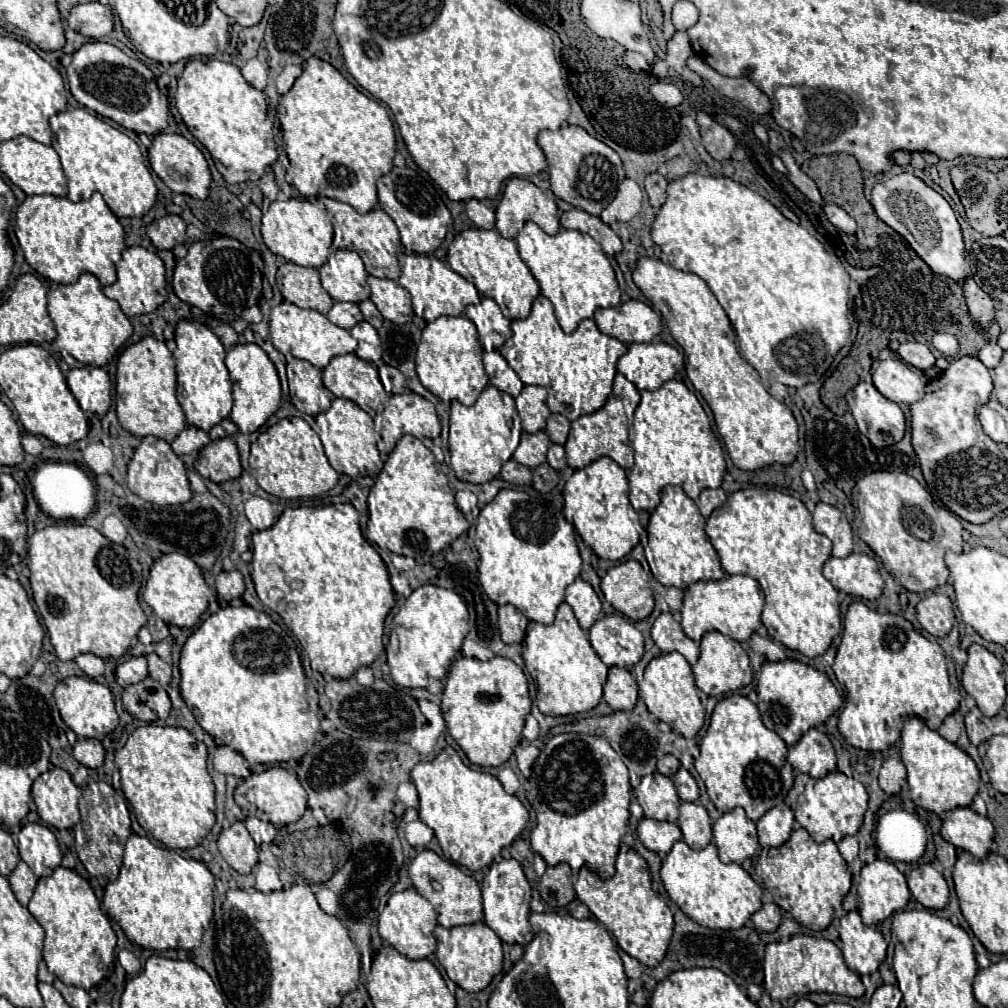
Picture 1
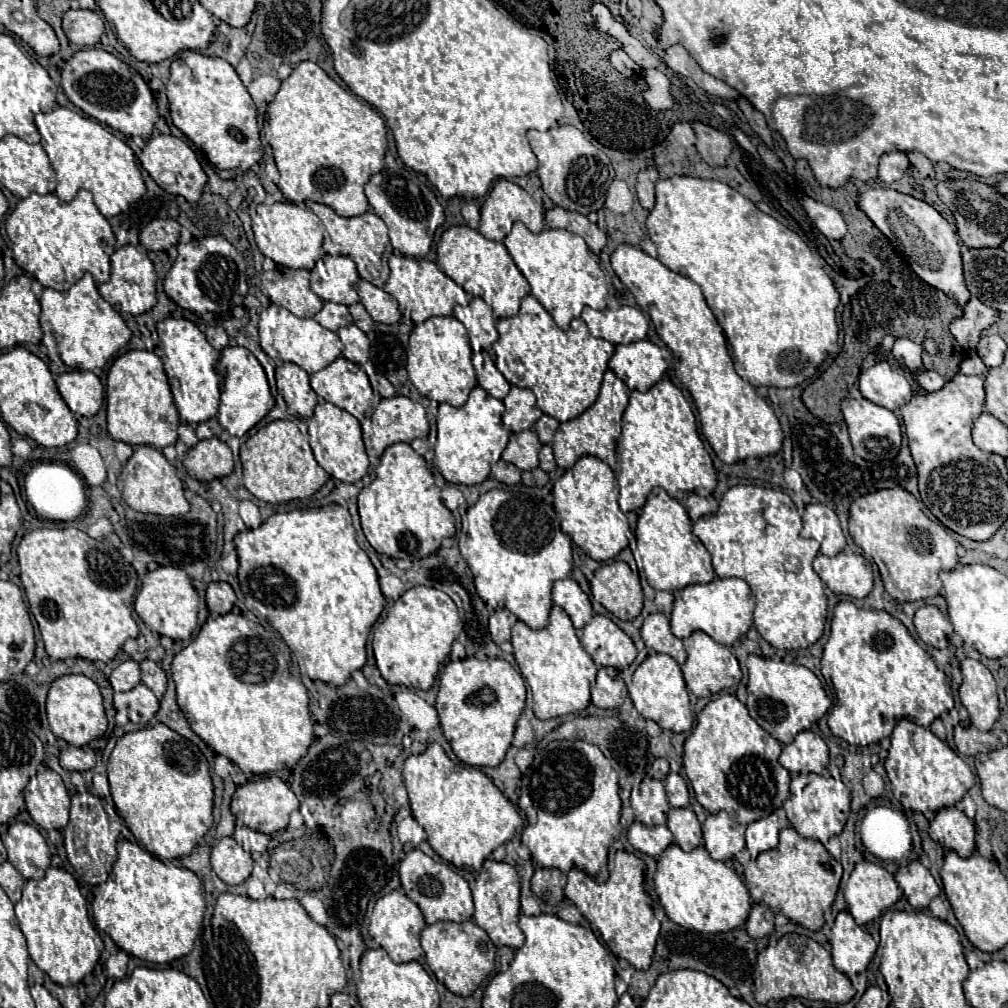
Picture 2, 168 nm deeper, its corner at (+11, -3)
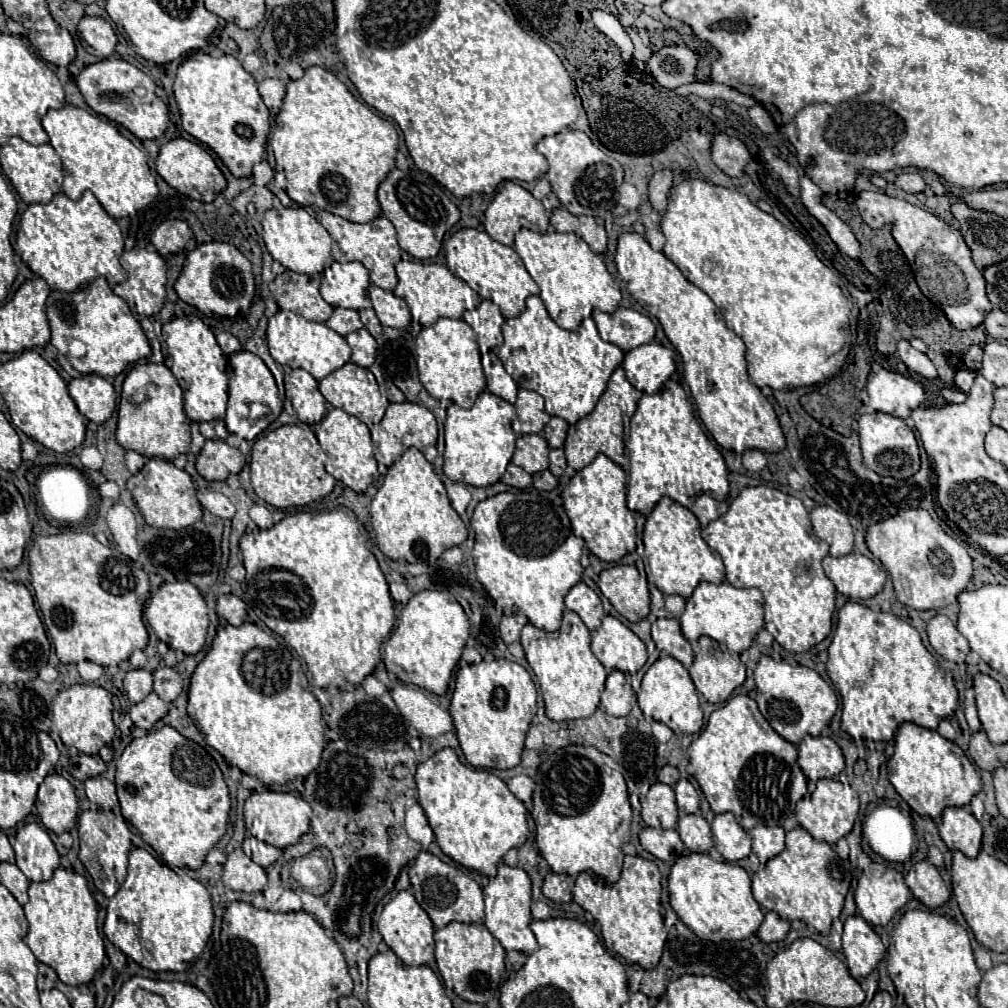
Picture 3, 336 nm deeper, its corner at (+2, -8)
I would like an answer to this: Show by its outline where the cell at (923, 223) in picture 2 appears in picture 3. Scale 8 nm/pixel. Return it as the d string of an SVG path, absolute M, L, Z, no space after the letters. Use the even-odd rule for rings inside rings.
M861 191L855 203L869 227L877 229L887 223L893 227L891 235L913 267L919 289L925 293L925 297L929 297L945 311L945 315L949 317L949 321L953 321L953 325L957 325L957 329L971 329L973 325L983 323L985 313L989 313L991 309L991 303L985 295L985 279L983 273L975 267L971 251L957 229L925 211L923 207L915 207L881 191Z

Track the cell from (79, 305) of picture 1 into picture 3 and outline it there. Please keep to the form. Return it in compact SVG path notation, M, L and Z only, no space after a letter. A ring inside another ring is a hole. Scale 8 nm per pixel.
M97 277L85 289L75 293L51 291L47 297L47 317L51 325L51 345L55 345L59 353L67 355L73 369L83 375L115 377L151 353L139 321L133 317L129 305L111 291L105 277ZM71 339L81 339L87 345L87 355L71 357L67 353Z

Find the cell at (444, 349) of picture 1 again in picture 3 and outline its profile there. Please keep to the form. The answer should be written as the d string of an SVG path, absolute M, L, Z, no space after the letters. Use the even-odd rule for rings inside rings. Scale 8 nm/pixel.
M439 319L435 325L423 327L416 339L415 359L421 383L435 399L445 399L463 409L471 409L477 395L485 389L477 335L463 319Z

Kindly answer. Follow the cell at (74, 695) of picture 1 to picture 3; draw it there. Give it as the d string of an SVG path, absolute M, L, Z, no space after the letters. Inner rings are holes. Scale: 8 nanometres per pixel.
M81 683L71 685L57 693L53 699L53 723L59 729L59 737L67 747L75 747L81 753L95 755L107 743L111 743L115 735L115 725L112 718L112 695L103 687Z

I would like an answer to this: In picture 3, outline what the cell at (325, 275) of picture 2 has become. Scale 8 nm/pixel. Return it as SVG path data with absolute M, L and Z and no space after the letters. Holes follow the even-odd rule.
M359 261L333 263L321 275L321 295L333 307L345 309L367 309L371 301L367 297L369 271Z

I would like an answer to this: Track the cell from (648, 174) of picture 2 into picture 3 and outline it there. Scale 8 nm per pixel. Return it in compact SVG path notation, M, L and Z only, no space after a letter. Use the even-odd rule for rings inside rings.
M669 169L657 171L649 181L649 201L653 209L657 209L659 213L667 209L667 193L671 189L671 181L673 181L673 175Z

